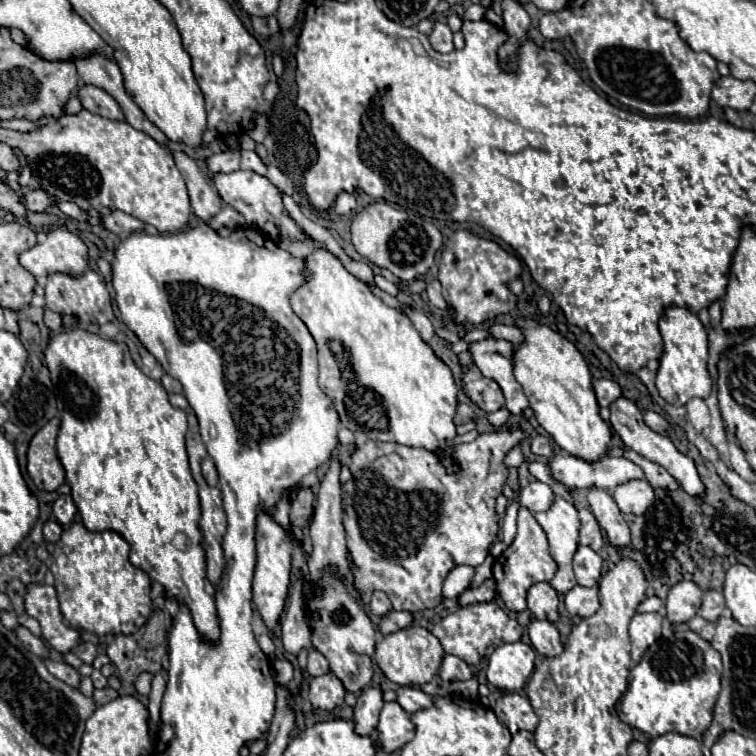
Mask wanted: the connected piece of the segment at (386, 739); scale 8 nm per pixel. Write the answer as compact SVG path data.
M385 702L379 716L379 726L375 730L375 740L381 752L391 754L413 740L413 736L415 726L411 724L409 714L397 702Z

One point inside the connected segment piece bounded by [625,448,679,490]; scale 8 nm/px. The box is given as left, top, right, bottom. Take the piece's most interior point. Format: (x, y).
(657, 476)

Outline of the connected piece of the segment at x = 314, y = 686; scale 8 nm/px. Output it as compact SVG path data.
M331 672L313 678L309 684L309 702L313 704L313 708L333 710L343 704L343 698L345 698L345 688L341 680Z

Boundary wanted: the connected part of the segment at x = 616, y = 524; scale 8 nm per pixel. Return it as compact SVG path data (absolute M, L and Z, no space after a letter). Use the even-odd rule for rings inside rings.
M591 488L589 490L589 504L591 512L595 514L599 526L607 532L607 540L615 548L625 548L631 544L631 532L629 526L619 512L615 500L609 496L603 488Z

